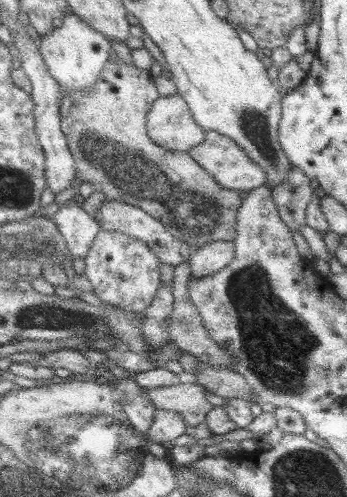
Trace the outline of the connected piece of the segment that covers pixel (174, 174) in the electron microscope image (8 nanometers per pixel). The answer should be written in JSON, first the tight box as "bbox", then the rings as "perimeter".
{"bbox":[60,59,241,250],"perimeter":[[[119,59],[116,62],[106,61],[91,89],[61,93],[60,127],[73,159],[75,177],[91,183],[95,191],[102,191],[106,200],[139,207],[158,219],[172,238],[184,242],[191,250],[208,242],[234,240],[237,224],[235,215],[241,202],[238,192],[220,187],[186,152],[162,149],[147,136],[145,117],[152,102],[159,97],[147,70],[126,65]]]}

